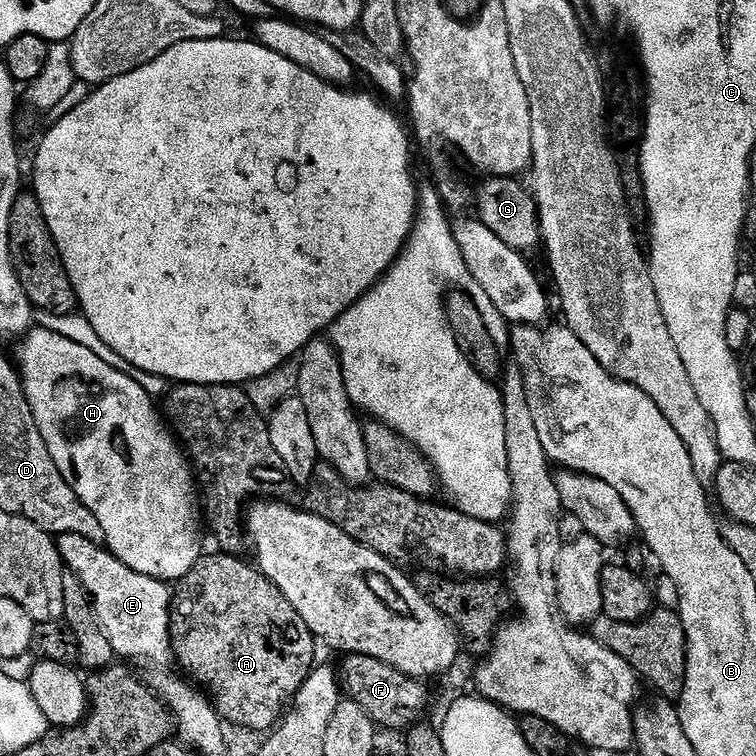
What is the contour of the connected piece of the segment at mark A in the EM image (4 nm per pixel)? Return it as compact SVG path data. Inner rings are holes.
M236 554L219 555L201 555L199 562L175 585L172 598L172 655L175 663L180 663L193 676L191 679L206 690L221 720L229 725L249 728L252 732L267 734L280 723L292 697L311 674L317 663L318 641L306 622L302 622L298 610L286 602L282 590L271 584L259 568L249 561L248 565L246 561L239 560L241 557Z

